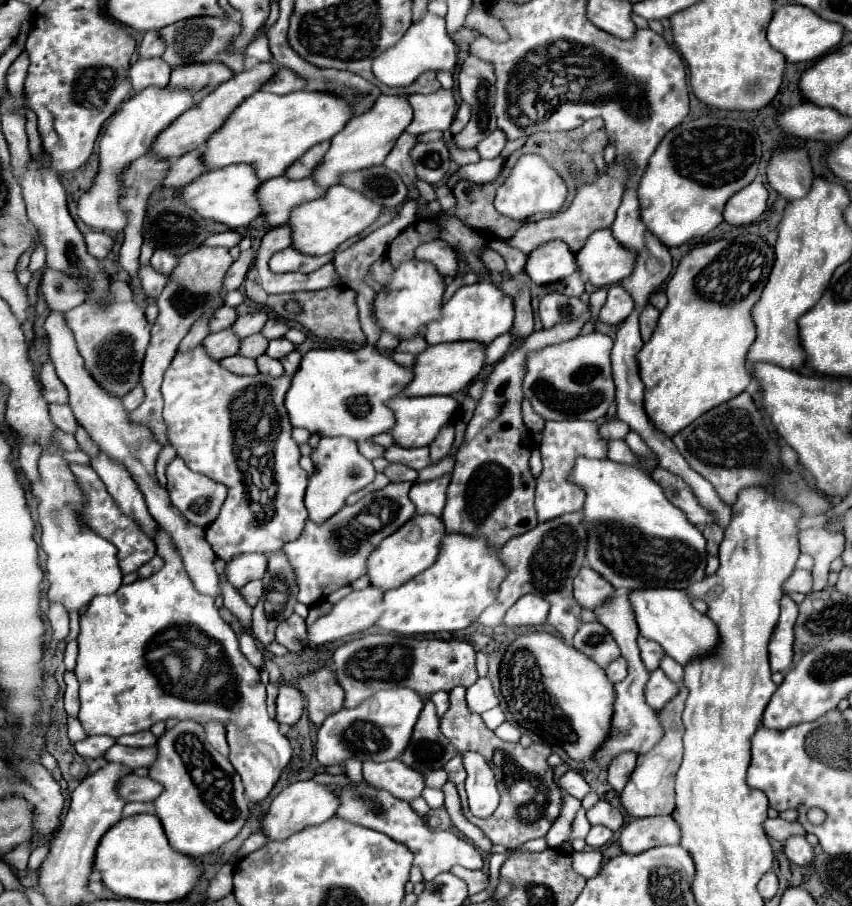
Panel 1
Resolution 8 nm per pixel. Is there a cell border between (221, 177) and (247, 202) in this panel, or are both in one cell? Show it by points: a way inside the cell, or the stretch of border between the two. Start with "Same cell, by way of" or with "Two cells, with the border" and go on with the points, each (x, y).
Same cell, by way of (229, 195)

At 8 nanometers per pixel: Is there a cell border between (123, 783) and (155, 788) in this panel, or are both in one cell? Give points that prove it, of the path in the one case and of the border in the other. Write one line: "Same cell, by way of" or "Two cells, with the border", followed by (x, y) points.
Same cell, by way of (139, 783)

